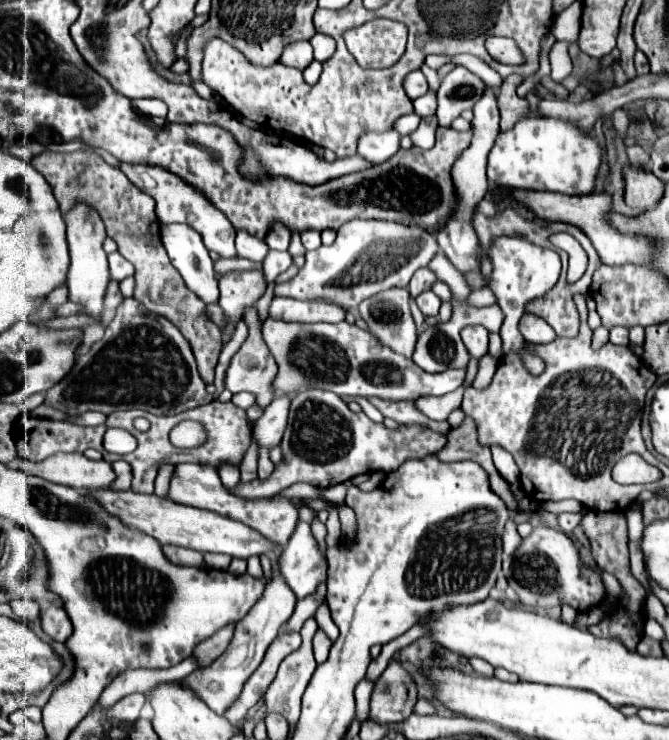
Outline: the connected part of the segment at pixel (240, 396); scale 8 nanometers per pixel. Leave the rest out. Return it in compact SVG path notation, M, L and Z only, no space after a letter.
M240 392L232 396L232 402L234 402L236 406L240 406L240 408L248 410L250 406L254 406L254 404L256 404L256 398L254 398L254 394L250 394L250 392Z

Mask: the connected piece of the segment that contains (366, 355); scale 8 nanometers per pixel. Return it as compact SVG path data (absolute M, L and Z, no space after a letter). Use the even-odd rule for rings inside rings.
M268 318L262 326L262 338L278 364L278 374L272 382L274 394L290 394L290 398L294 398L304 388L318 386L322 390L330 390L338 396L350 396L350 398L378 396L386 400L418 400L422 396L442 396L454 392L466 380L466 368L428 374L422 368L418 368L412 360L406 360L388 350L386 346L382 346L370 332L358 328L356 324L348 324L346 320L336 324L304 324L304 322L284 322Z

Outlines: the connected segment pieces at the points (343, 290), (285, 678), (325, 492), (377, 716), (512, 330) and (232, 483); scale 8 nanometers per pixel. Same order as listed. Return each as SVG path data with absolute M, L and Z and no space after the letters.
M350 220L338 230L338 238L332 246L320 246L314 252L306 252L306 264L300 272L284 284L274 286L274 296L288 296L294 300L328 300L344 310L354 310L362 300L390 288L406 288L412 274L418 268L428 266L428 262L438 254L438 244L434 234L428 234L416 226L400 226L394 222L380 220Z
M314 616L304 622L304 626L300 630L300 634L302 634L302 646L300 646L300 650L292 652L290 656L286 656L282 660L274 682L266 690L266 706L268 706L268 712L282 714L290 724L294 724L300 718L300 698L302 698L302 694L304 694L304 690L306 690L312 674L314 674L314 668L316 668L316 660L314 660L314 654L312 654L312 636L314 636L316 628L318 628L318 624L316 624Z
M340 483L330 486L328 489L321 489L320 492L325 500L332 503L341 503L345 500L347 487L345 483Z
M392 660L374 686L370 718L378 724L402 722L412 714L416 698L418 690L412 674L398 660Z
M500 238L498 242L494 242L492 250L488 252L488 258L492 260L492 266L494 266L490 280L484 280L480 270L466 274L466 280L472 286L472 290L488 286L488 288L492 288L492 292L498 298L498 306L504 312L504 324L500 328L502 354L518 354L518 358L522 358L522 364L526 366L526 370L530 370L530 374L542 374L546 364L542 362L542 358L538 358L538 354L528 350L528 344L518 330L518 320L524 314L526 302L538 298L538 296L544 296L556 284L556 280L560 276L560 256L554 254L554 250L534 246L526 240Z
M222 464L222 466L218 468L218 474L220 474L220 478L222 478L222 484L224 484L228 490L234 490L234 488L238 486L238 482L240 482L240 470L238 470L236 466L232 466L232 464Z

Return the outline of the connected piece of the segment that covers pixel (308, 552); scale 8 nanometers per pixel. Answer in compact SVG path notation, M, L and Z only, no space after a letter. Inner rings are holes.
M298 520L284 554L276 560L276 570L296 598L312 594L316 586L326 580L326 560L316 546L308 522Z

